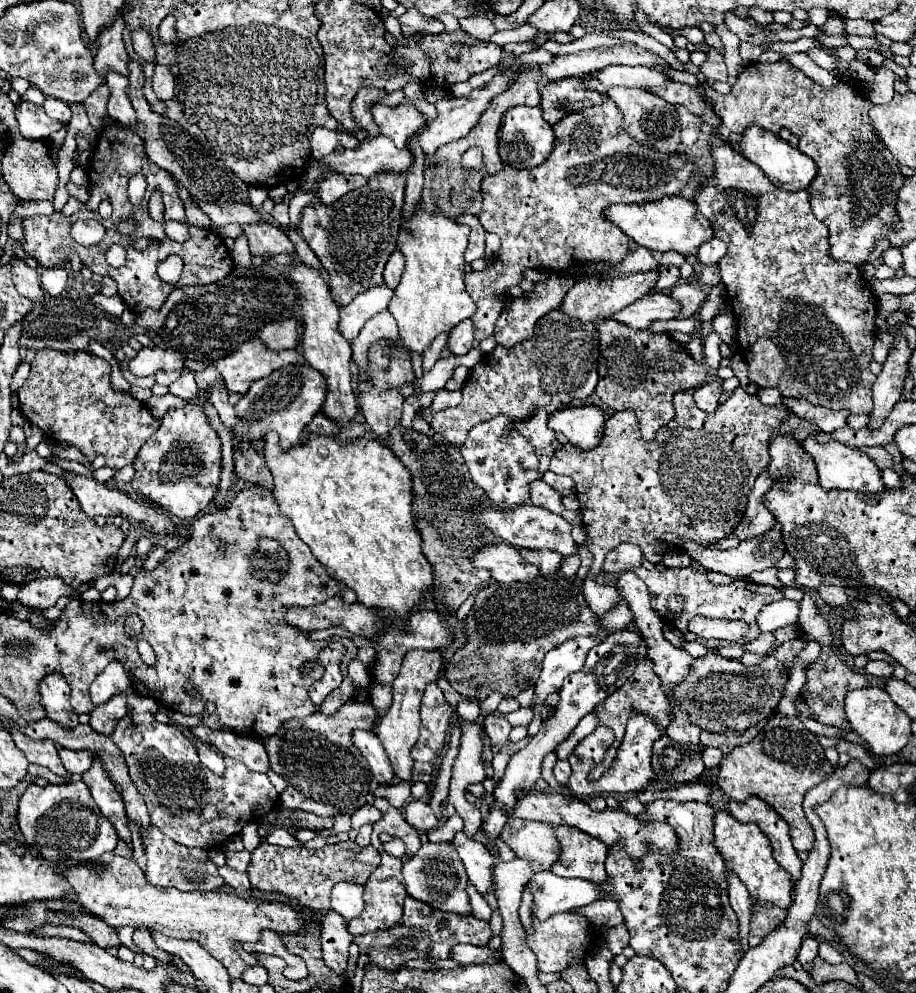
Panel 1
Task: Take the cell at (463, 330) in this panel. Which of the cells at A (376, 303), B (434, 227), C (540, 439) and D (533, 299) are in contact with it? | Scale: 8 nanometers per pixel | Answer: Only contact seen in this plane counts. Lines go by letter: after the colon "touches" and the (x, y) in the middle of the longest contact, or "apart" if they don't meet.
A: apart
B: touches (457, 324)
C: apart
D: apart

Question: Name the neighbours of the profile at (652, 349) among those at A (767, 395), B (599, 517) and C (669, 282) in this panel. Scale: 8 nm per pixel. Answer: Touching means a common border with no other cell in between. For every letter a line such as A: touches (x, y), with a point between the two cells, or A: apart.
A: apart
B: touches (661, 426)
C: apart

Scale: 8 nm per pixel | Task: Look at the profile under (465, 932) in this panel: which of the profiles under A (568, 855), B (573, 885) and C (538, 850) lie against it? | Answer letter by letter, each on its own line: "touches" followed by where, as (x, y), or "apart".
A: apart
B: apart
C: apart

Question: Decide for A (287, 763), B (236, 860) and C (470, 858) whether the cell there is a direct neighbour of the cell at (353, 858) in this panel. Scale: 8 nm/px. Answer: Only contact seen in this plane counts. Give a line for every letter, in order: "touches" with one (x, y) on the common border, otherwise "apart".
A: apart
B: touches (249, 862)
C: apart

